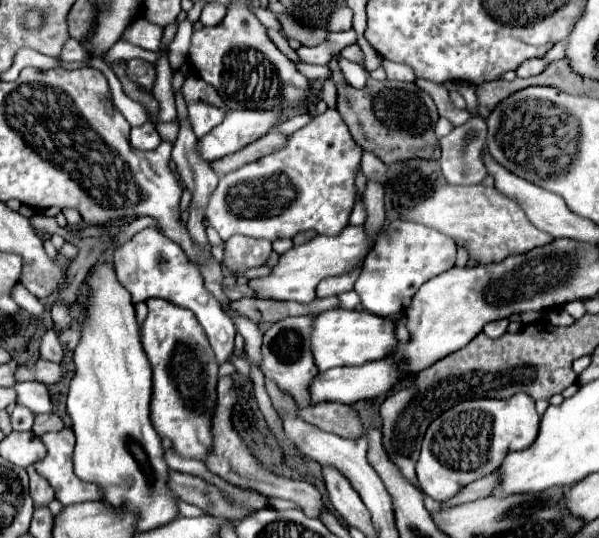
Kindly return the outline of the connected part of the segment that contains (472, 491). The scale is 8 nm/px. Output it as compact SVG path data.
M496 473L486 475L486 477L482 477L482 479L478 479L478 481L470 483L470 485L466 485L450 501L444 501L442 507L454 507L454 505L462 505L466 501L476 501L480 497L486 497L496 489L496 483L498 483L498 475Z

